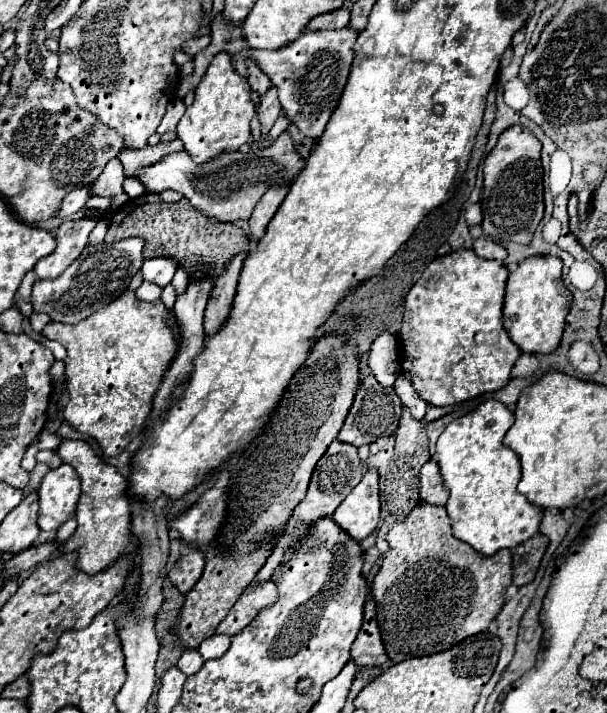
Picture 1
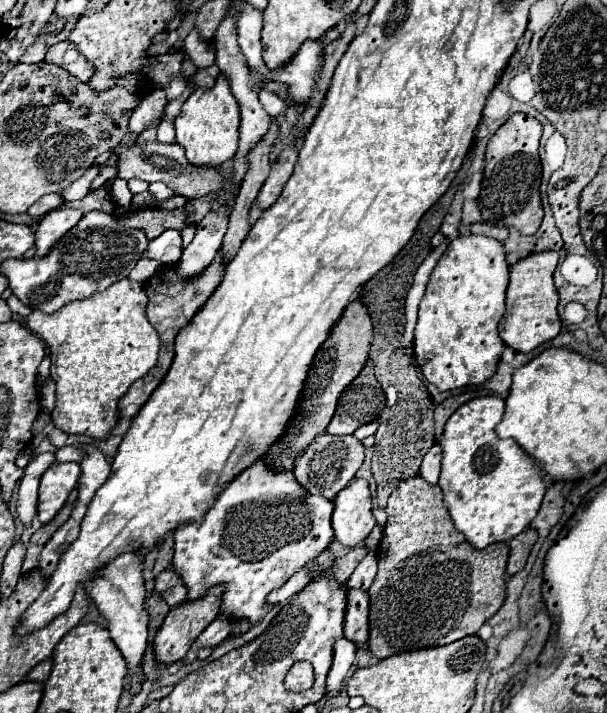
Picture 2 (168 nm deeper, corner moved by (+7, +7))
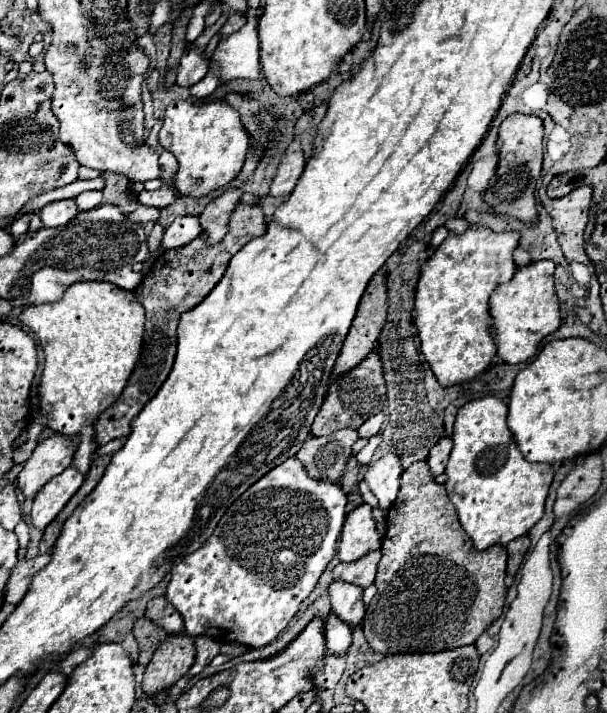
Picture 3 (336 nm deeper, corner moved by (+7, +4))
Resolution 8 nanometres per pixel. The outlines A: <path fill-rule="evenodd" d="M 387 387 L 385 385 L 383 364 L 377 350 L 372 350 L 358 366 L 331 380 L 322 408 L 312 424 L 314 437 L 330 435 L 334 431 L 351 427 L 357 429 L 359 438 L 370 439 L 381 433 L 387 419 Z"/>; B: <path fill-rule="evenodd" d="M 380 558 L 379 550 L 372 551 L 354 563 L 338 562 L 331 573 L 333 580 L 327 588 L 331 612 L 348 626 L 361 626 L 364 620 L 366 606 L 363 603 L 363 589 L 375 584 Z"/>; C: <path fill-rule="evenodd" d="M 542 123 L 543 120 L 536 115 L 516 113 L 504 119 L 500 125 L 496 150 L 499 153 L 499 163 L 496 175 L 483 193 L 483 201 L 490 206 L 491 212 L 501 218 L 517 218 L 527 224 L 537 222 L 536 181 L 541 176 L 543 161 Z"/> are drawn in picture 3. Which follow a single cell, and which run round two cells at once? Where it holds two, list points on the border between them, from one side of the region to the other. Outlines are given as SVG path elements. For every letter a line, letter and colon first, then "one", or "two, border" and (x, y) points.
A: two, border (384, 411), (372, 414), (357, 430)
B: two, border (333, 580), (340, 579), (355, 583), (362, 590)
C: one

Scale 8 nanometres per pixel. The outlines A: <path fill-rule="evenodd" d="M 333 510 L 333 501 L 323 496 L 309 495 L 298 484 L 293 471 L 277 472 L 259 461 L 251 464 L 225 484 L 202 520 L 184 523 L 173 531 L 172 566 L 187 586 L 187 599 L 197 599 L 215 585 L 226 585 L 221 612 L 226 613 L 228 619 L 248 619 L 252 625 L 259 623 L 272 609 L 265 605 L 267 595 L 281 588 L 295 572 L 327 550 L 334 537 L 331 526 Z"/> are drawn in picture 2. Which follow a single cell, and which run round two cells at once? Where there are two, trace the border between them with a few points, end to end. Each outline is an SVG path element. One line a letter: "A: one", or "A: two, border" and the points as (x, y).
A: one

